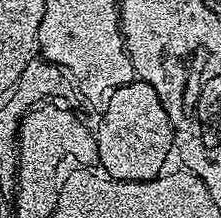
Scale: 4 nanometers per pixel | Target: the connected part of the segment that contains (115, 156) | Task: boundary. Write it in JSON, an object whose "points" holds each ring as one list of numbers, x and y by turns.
{"points":[[140,80,131,81,121,87,112,90,109,97,112,100,135,100,135,98,129,98,129,96,139,96,139,110,135,108,115,108,115,106,133,106,133,104,115,104,115,102,105,102,103,114,99,120,98,126,95,126,95,140,98,148,98,154,100,163,105,168,109,176,115,179,117,182,135,182,143,183,148,180,149,175,156,173,157,168,164,161,166,150,168,150,169,144,145,144,147,140,143,140,143,144,139,144,139,126,143,126,145,130,145,118,139,116,139,112,162,112,158,106,156,93,149,90,148,85]]}

